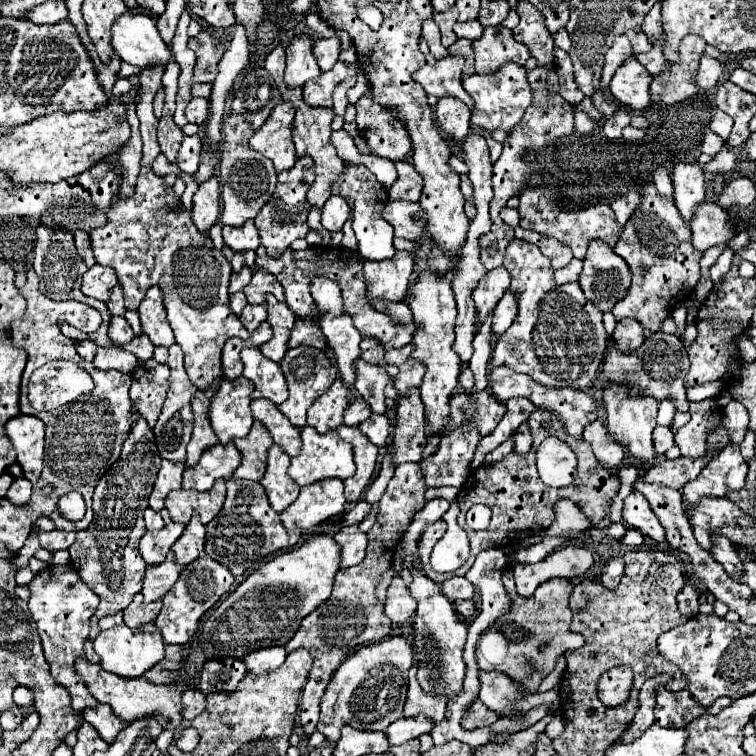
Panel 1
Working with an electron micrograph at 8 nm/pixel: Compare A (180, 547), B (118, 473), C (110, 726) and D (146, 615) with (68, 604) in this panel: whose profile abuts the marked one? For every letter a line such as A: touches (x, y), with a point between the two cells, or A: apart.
A: apart
B: touches (88, 585)
C: touches (88, 708)
D: apart

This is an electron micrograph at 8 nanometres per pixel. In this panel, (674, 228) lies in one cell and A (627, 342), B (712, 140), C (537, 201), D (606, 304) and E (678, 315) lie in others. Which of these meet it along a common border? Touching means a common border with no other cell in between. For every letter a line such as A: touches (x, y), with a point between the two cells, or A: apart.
A: touches (637, 322)
B: apart
C: touches (619, 237)
D: touches (630, 276)
E: touches (674, 307)

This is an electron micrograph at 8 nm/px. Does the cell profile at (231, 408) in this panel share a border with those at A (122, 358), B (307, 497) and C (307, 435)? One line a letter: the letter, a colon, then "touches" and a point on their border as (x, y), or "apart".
A: apart
B: apart
C: apart

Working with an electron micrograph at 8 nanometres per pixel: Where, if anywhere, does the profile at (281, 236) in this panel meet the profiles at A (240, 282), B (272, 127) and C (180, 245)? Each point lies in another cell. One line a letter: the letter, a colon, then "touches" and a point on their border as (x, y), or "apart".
A: apart
B: touches (288, 168)
C: apart

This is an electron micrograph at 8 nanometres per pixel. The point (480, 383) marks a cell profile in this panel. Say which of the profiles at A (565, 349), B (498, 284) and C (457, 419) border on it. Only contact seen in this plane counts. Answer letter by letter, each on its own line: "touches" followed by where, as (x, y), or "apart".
A: touches (492, 353)
B: touches (486, 316)
C: touches (478, 392)

